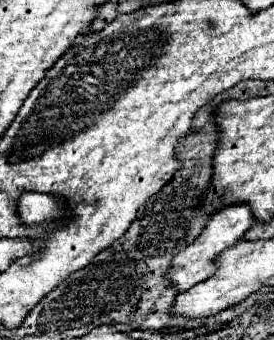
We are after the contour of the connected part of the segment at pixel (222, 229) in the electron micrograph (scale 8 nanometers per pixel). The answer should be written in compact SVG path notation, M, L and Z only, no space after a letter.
M247 203L227 205L227 207L223 207L221 211L217 211L215 215L211 215L211 219L207 221L203 233L201 233L189 247L185 247L185 249L173 259L173 263L171 263L171 267L169 267L171 285L177 285L179 291L187 291L187 289L191 289L193 285L197 285L199 281L211 277L211 275L219 269L219 263L215 261L215 257L217 257L223 249L227 249L227 247L235 245L239 239L243 239L245 231L249 231L253 223L255 223L255 217L253 217L251 207L249 207Z

